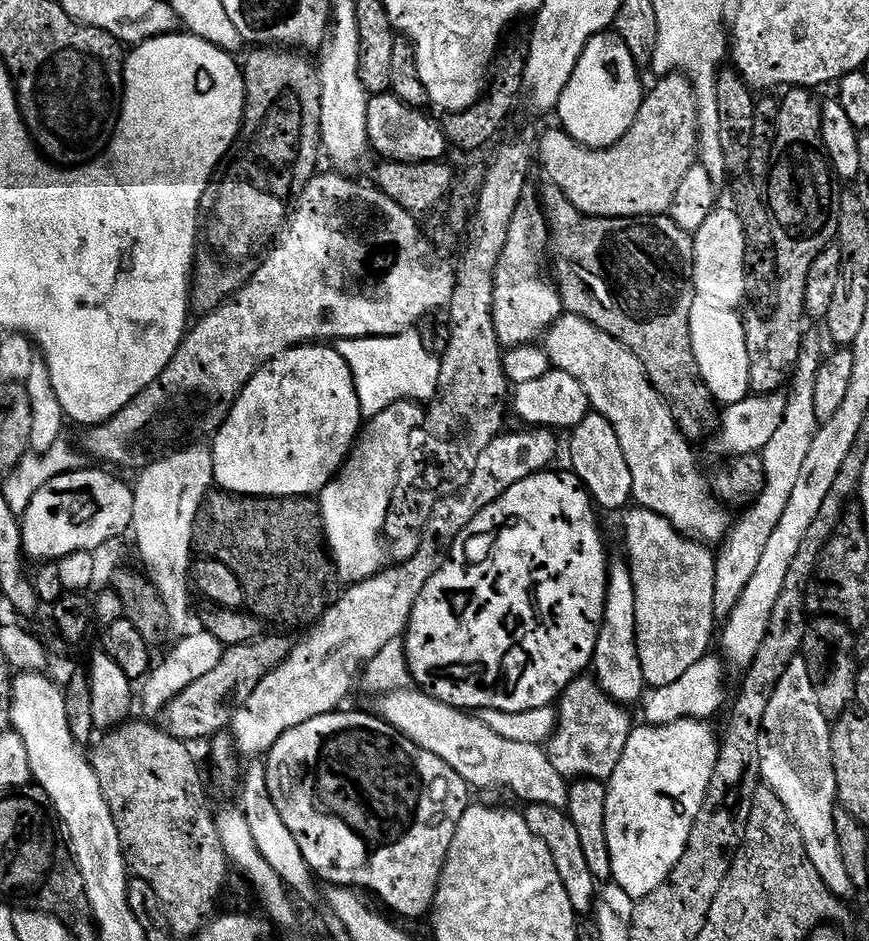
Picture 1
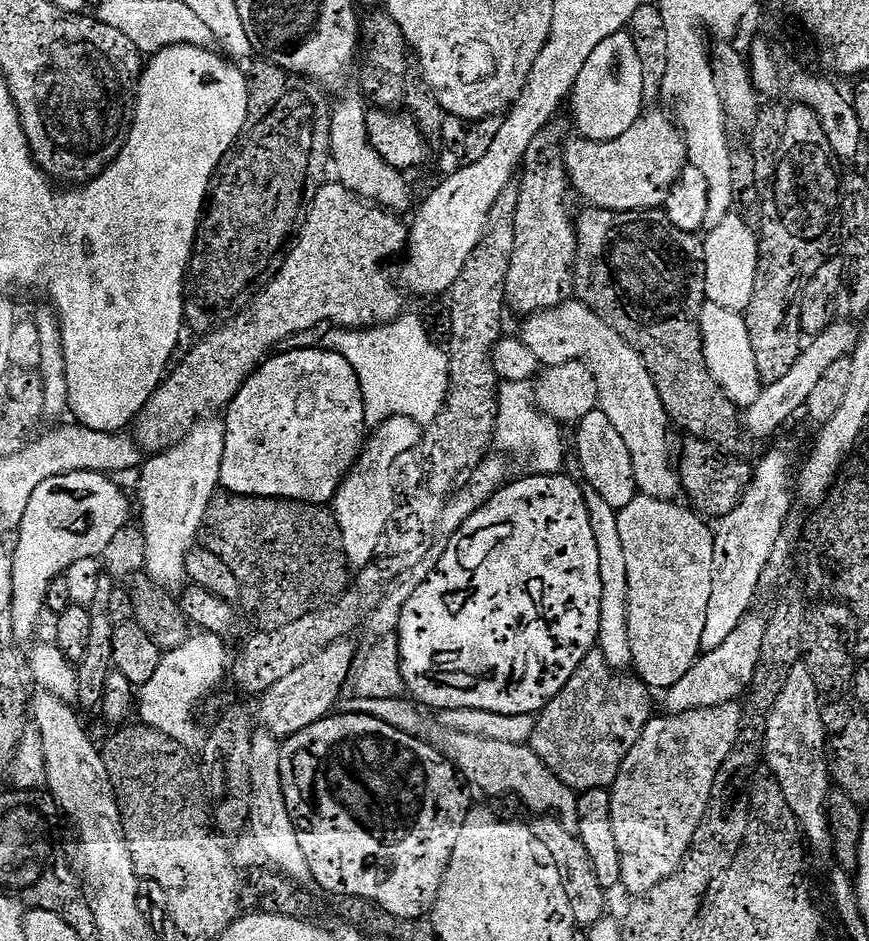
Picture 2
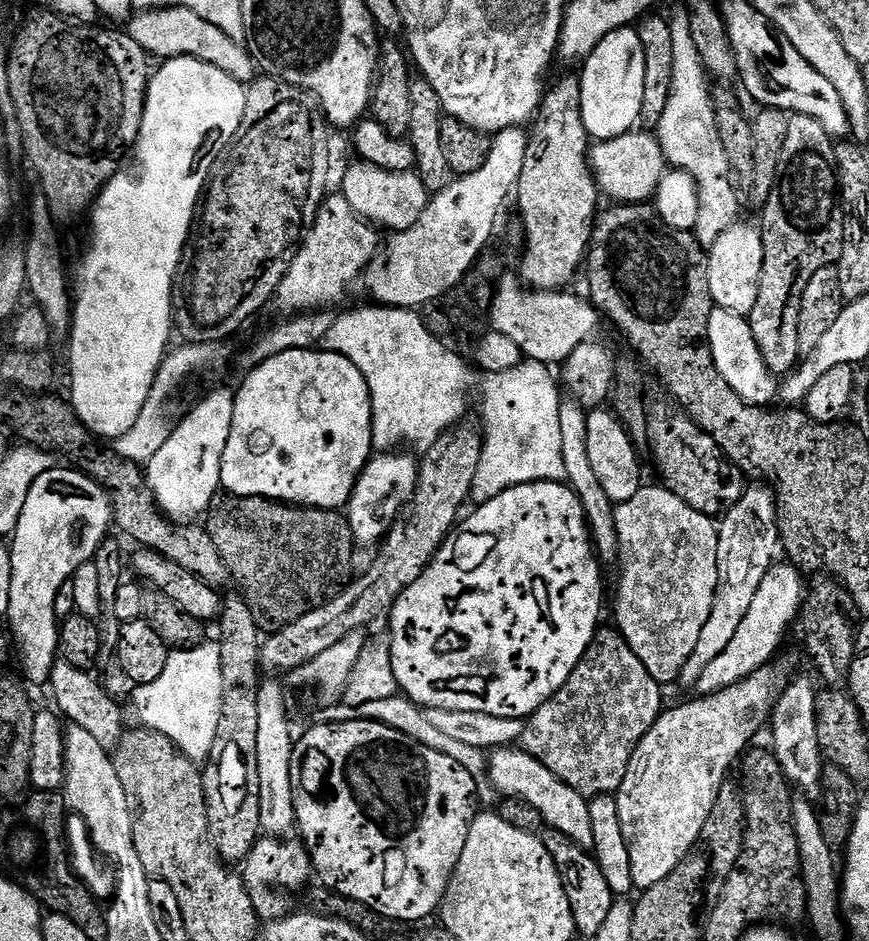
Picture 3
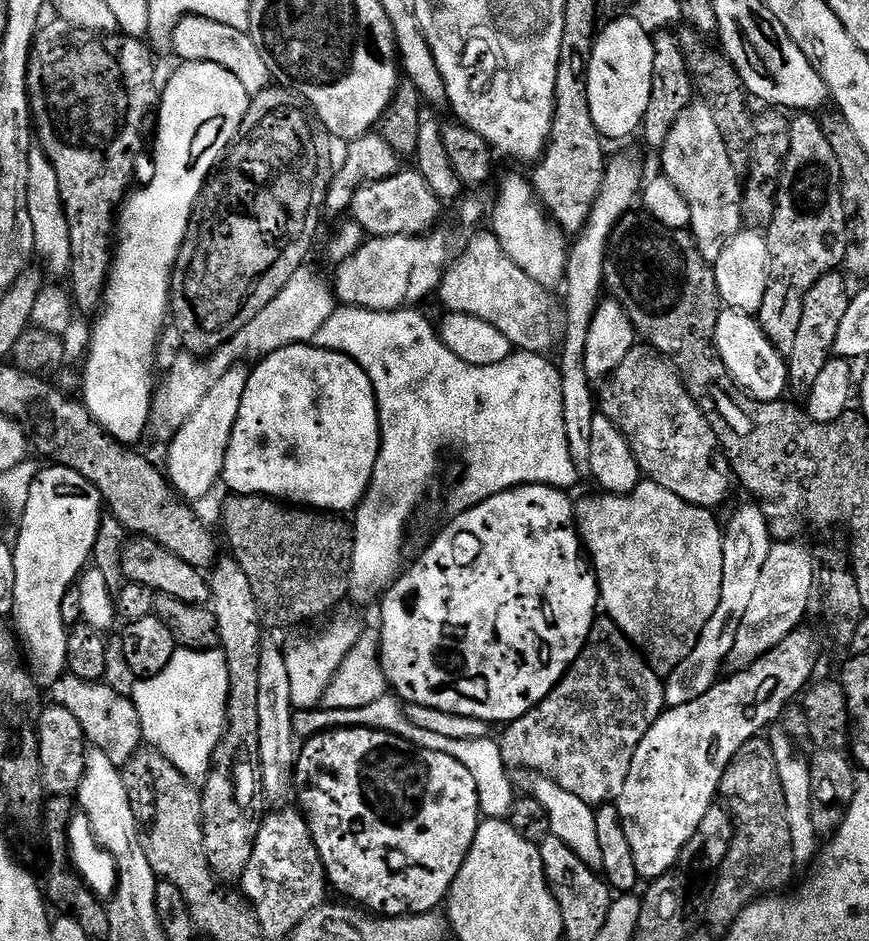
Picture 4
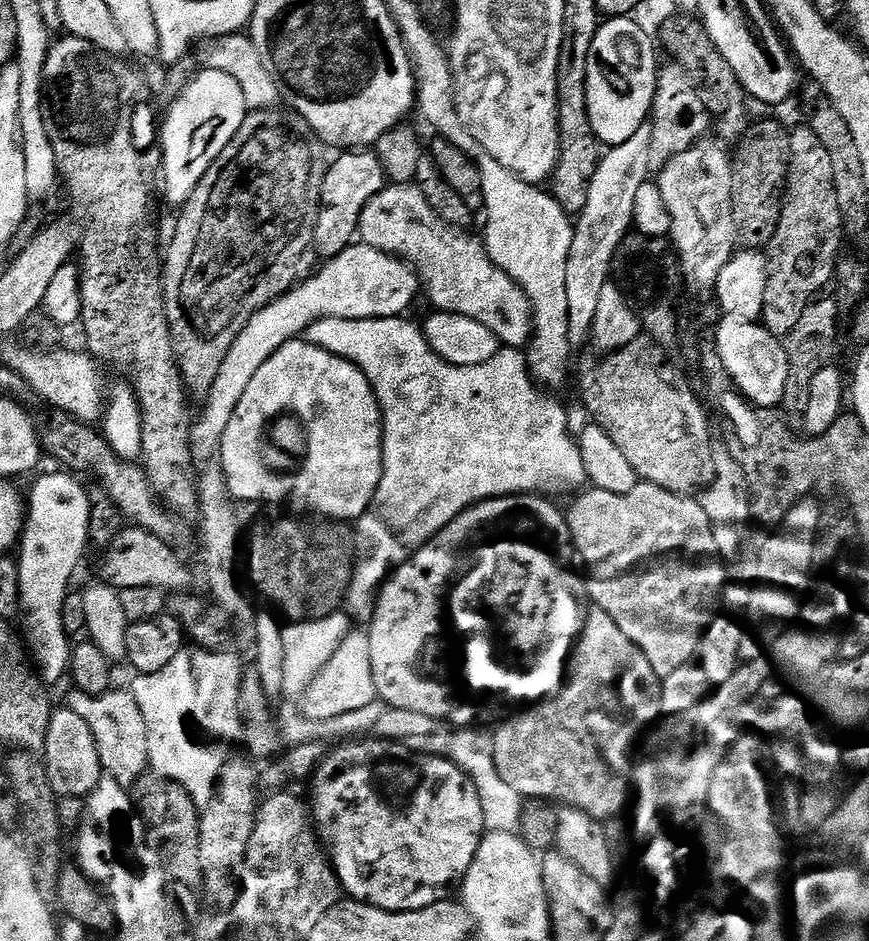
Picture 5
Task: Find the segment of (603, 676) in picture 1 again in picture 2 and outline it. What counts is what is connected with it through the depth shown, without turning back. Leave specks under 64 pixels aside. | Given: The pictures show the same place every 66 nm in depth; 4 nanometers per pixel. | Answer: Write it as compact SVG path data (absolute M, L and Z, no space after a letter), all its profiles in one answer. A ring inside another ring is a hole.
M584 488L586 510L590 514L590 526L594 530L594 542L598 546L598 574L602 574L602 602L600 603L600 639L598 650L608 663L617 670L632 668L630 650L630 622L628 603L630 602L630 582L626 571L626 553L622 547L622 533L618 530L618 509L602 499L598 490Z

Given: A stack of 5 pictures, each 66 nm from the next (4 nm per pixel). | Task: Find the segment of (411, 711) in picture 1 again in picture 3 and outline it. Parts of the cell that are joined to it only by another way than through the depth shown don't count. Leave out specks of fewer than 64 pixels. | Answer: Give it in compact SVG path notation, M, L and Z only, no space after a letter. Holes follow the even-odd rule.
M516 746L498 748L491 753L486 764L486 775L496 787L497 793L504 796L521 796L526 803L548 823L547 827L553 832L566 834L580 848L594 849L594 828L590 822L588 800L578 794L566 782L562 782L542 762L538 762L528 752Z

